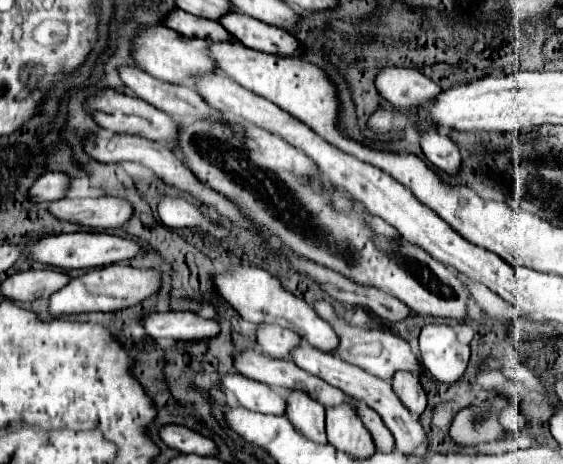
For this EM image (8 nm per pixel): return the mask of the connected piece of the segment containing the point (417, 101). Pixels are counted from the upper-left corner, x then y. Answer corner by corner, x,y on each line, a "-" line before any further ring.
387,66
375,78
377,92
397,108
413,108
435,98
441,86
417,68

